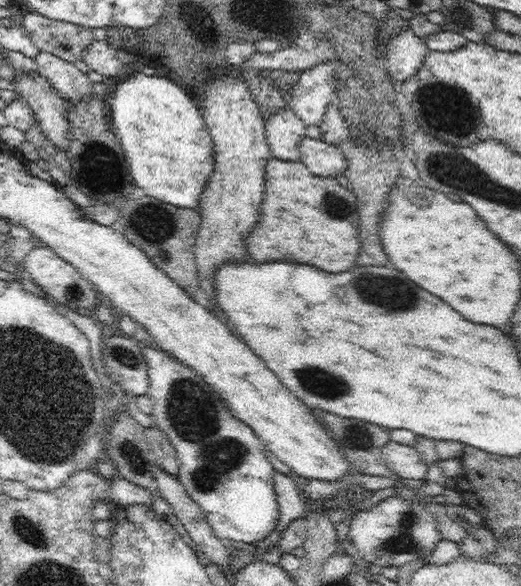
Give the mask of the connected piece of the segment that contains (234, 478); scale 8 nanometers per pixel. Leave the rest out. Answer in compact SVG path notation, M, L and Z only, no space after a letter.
M143 346L149 378L148 395L153 409L150 415L176 449L180 463L178 480L186 492L199 504L209 521L214 535L221 541L253 544L271 535L279 521L278 501L274 491L276 472L265 456L265 447L254 430L237 419L225 406L223 398L207 384L192 367L177 363L175 357L163 349Z

